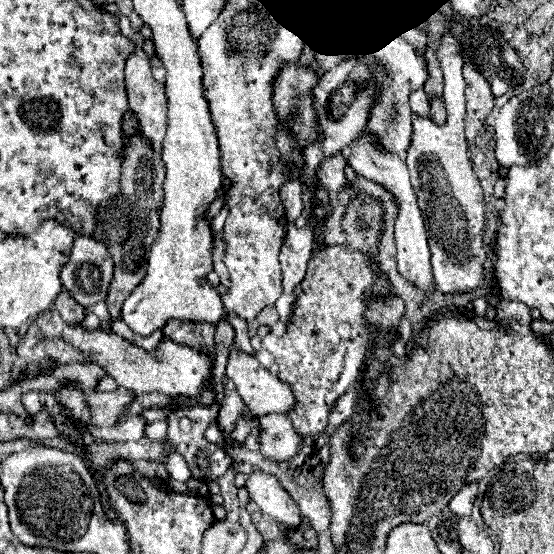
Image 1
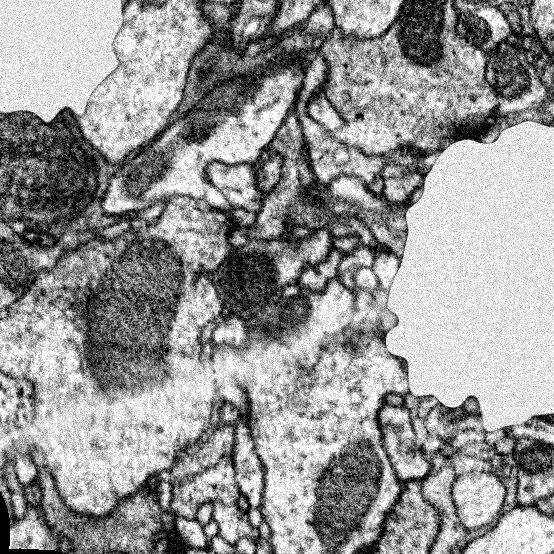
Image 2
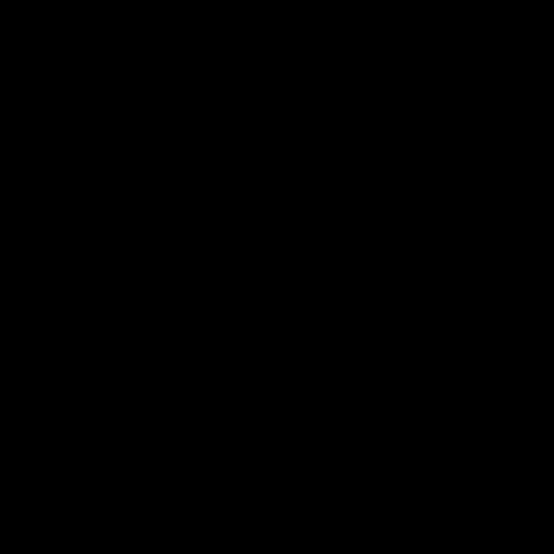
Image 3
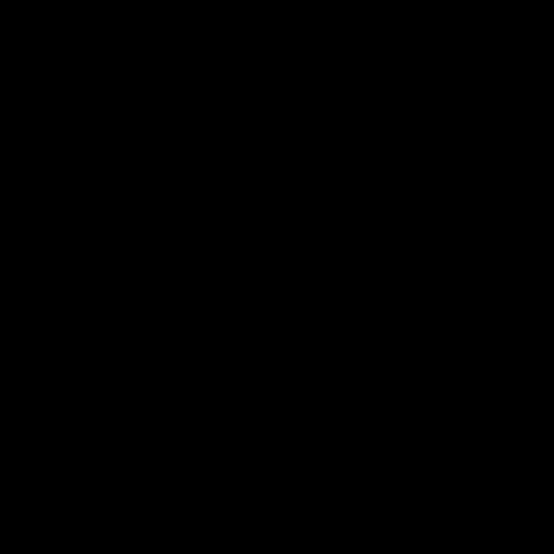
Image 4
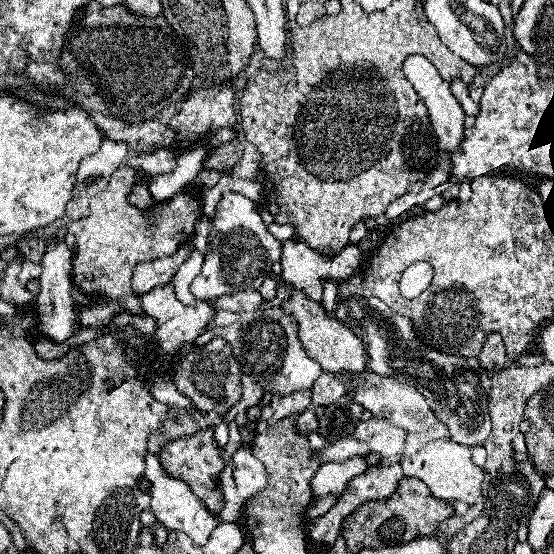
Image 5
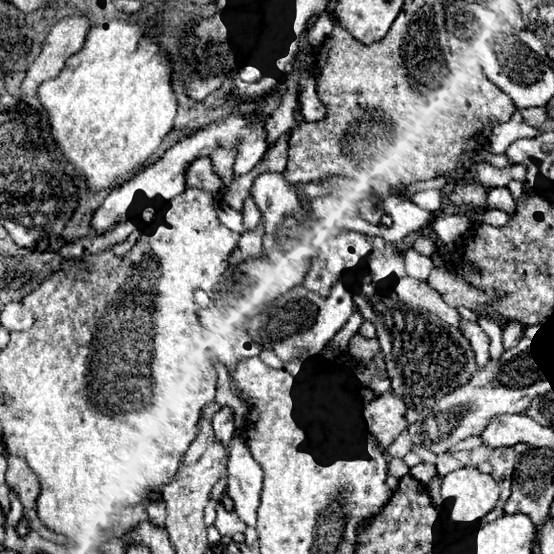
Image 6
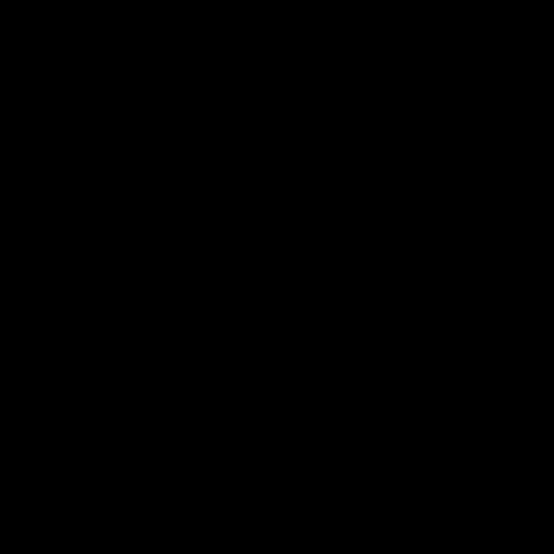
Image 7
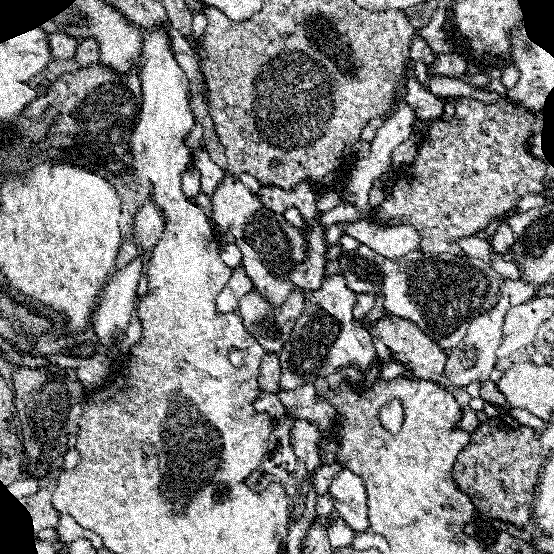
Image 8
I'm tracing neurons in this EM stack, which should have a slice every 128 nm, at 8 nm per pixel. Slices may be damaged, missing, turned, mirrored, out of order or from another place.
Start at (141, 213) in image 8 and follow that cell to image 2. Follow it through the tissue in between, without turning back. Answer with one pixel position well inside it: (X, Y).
(239, 181)

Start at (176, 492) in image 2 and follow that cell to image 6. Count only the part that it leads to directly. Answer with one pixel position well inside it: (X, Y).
(226, 522)

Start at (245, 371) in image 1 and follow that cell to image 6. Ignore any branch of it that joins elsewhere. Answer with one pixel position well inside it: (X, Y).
(386, 418)

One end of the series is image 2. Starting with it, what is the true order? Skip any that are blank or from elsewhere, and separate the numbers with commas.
2, 6, 8, 5, 1

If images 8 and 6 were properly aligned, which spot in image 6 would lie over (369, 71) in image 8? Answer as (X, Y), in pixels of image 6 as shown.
(460, 138)

